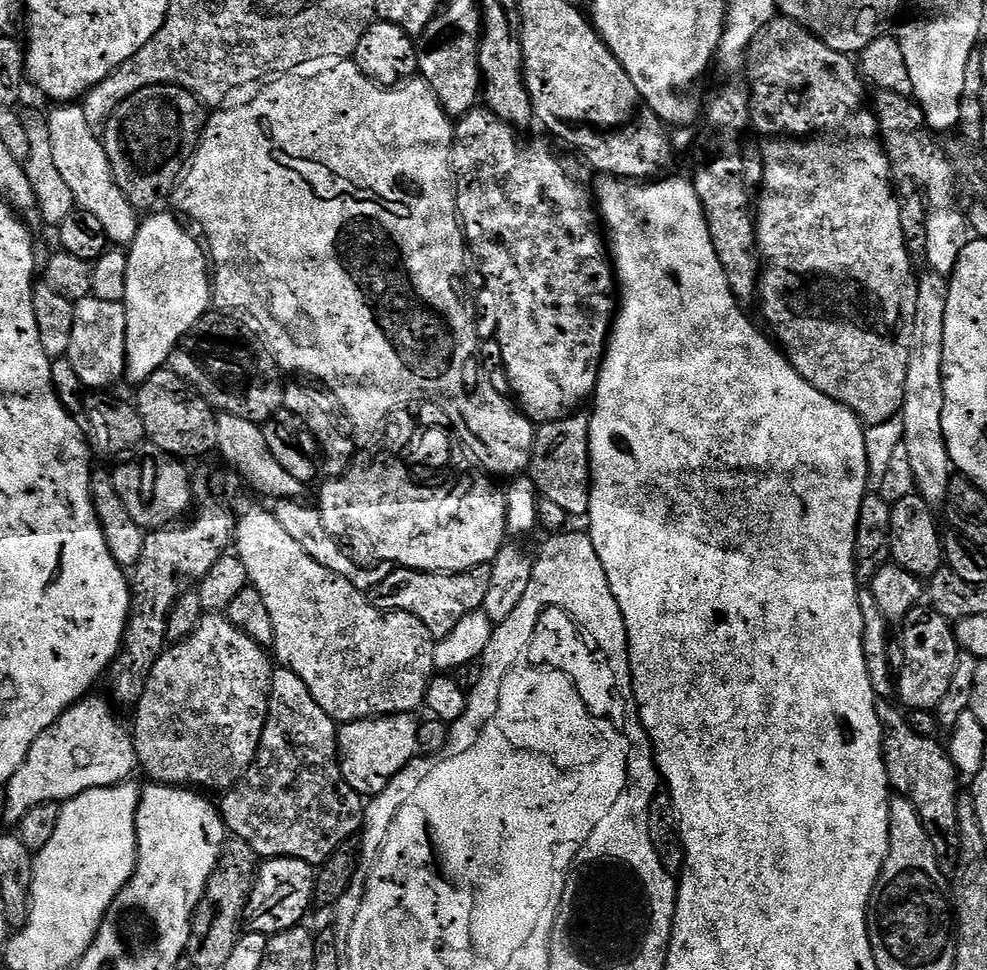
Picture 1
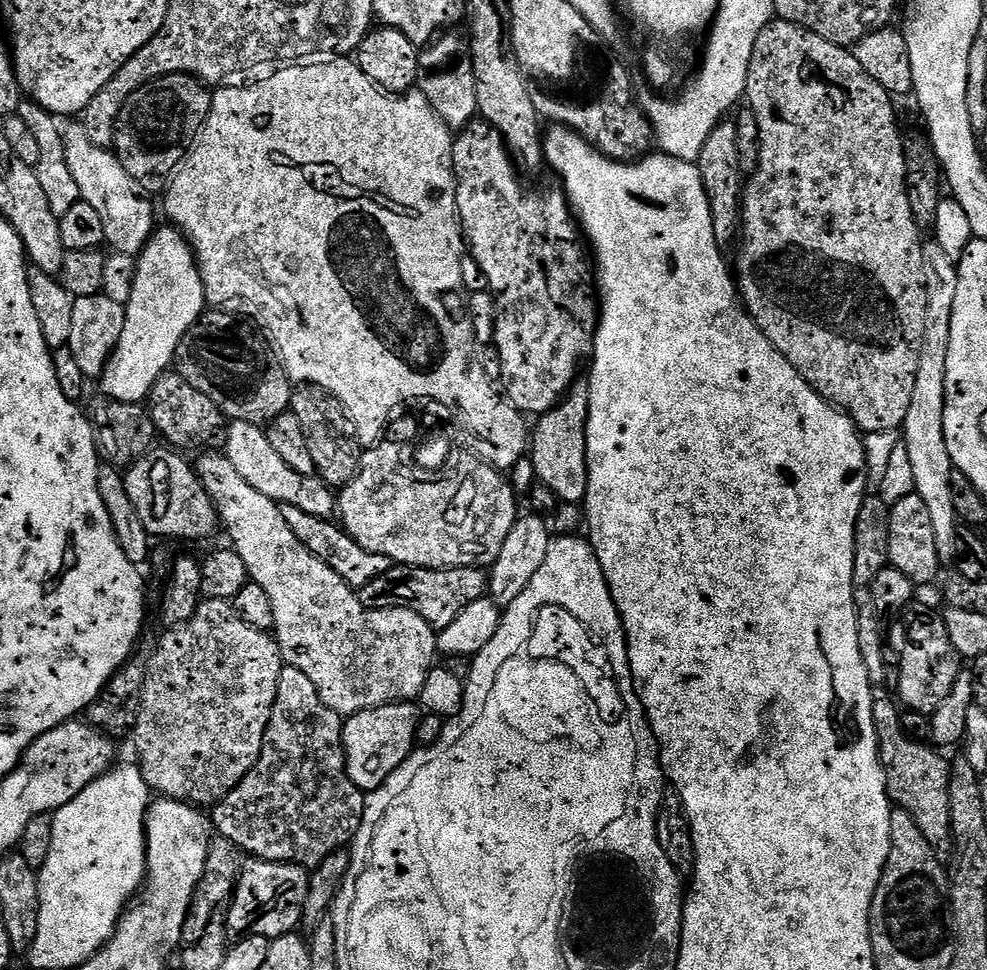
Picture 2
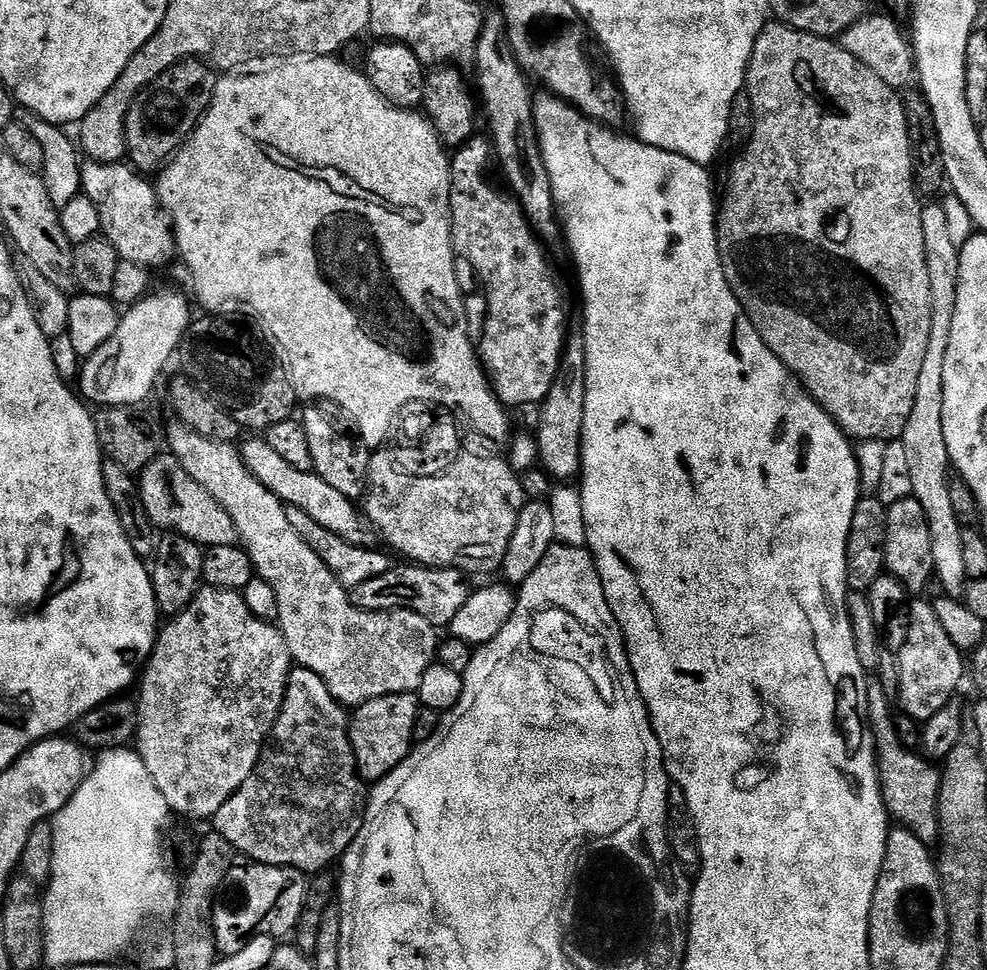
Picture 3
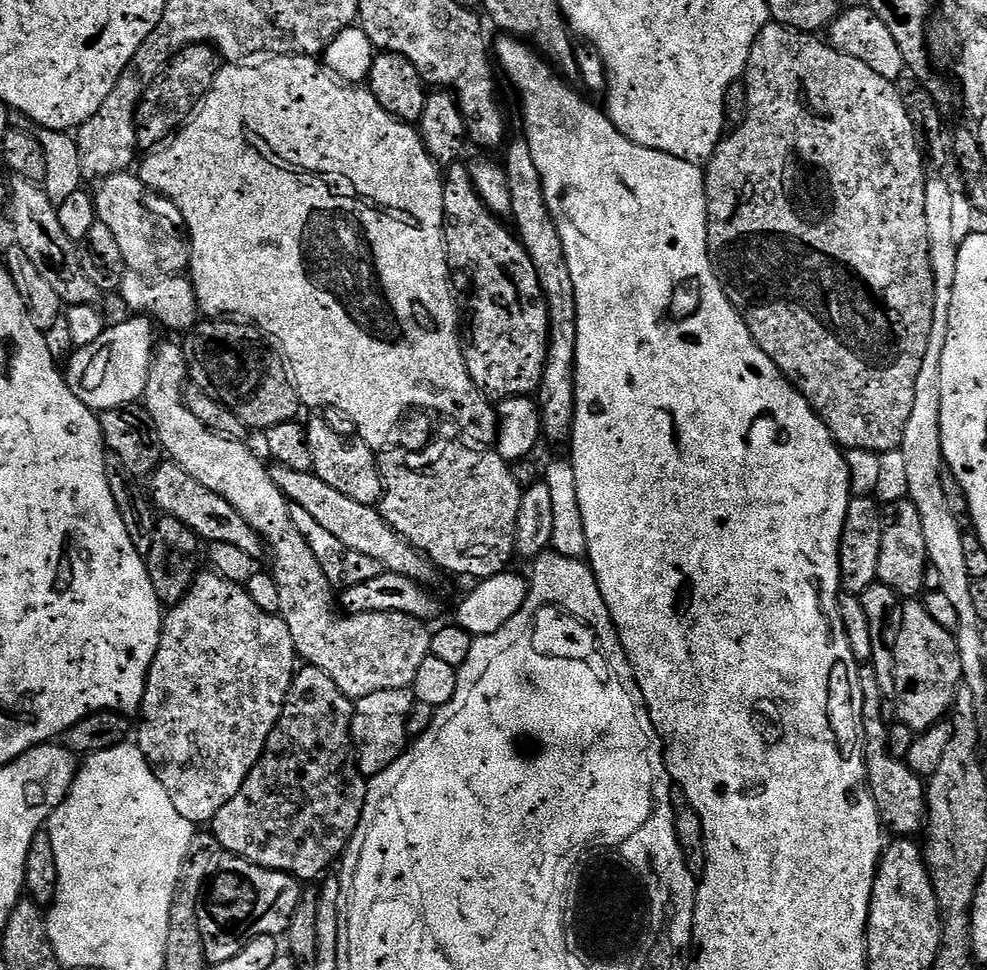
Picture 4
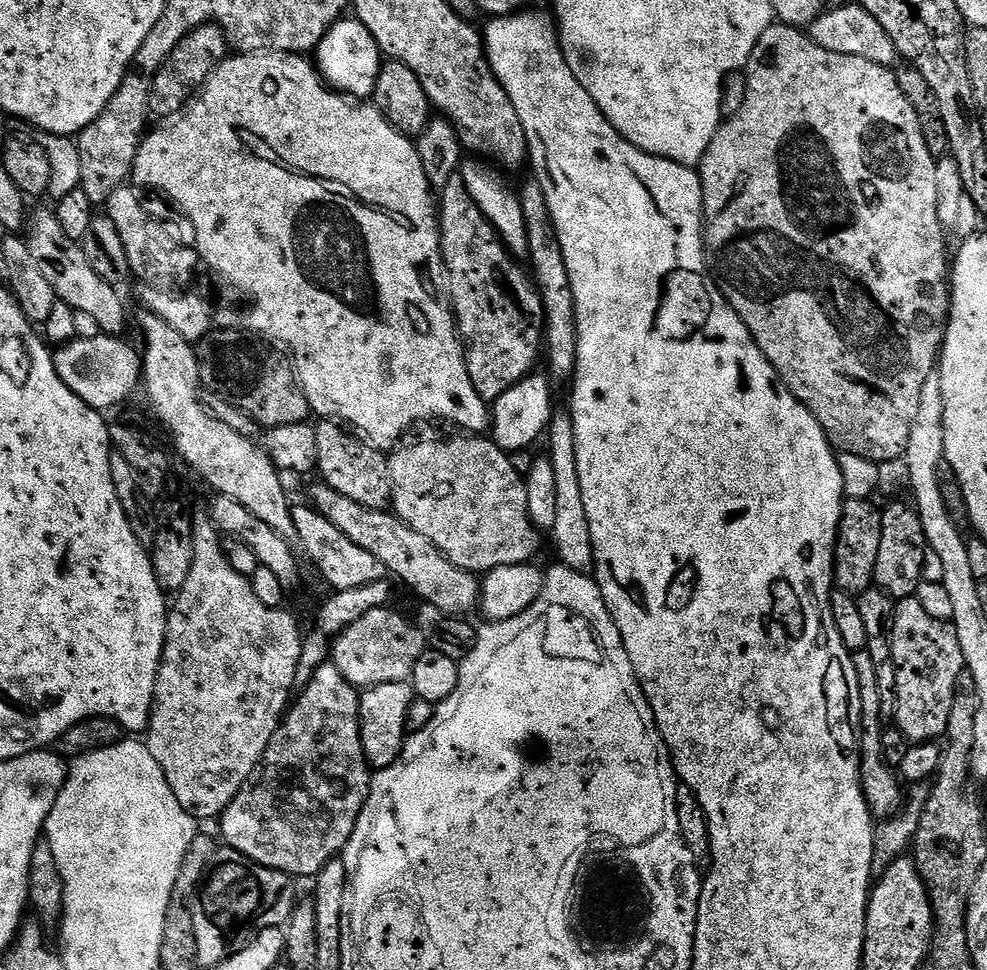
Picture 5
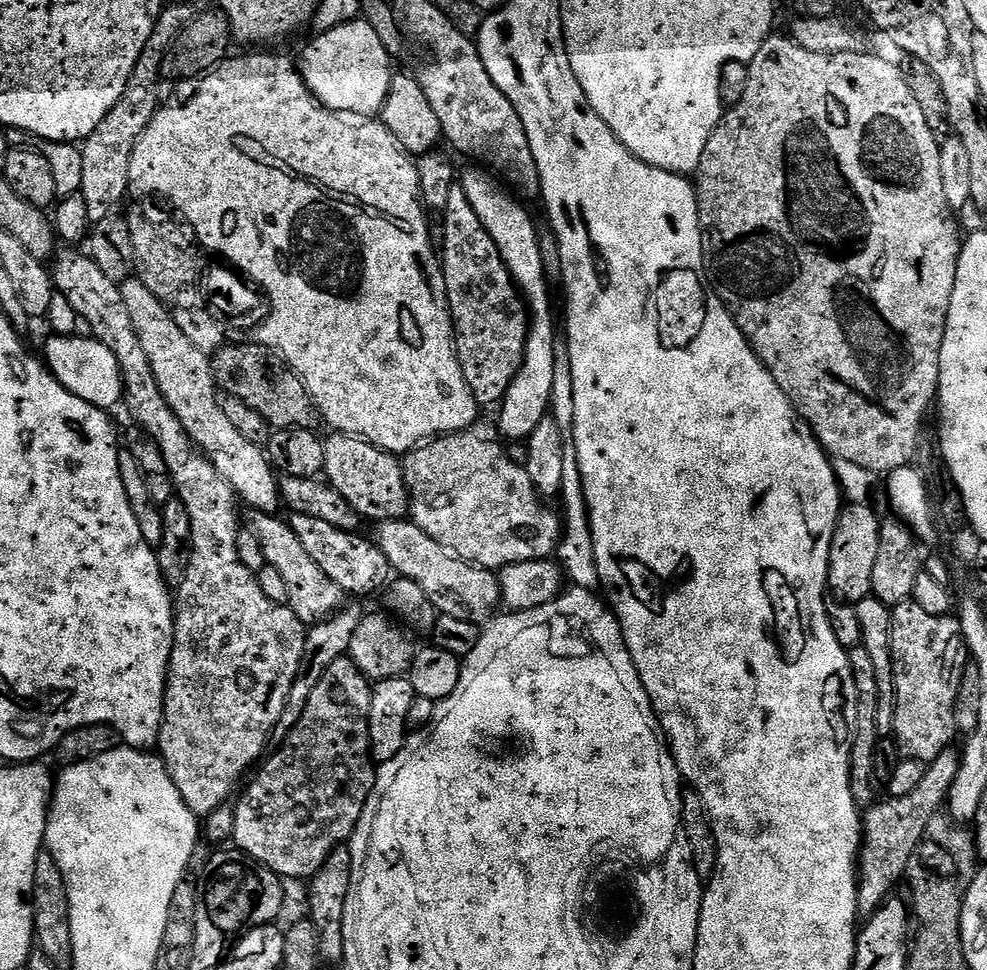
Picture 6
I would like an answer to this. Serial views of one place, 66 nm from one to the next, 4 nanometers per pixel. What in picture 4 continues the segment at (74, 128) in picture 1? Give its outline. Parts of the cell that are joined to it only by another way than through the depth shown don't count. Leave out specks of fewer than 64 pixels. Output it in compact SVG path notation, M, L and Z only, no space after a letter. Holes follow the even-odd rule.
M131 171L119 172L117 176L107 176L99 181L95 189L96 219L110 228L121 250L124 264L129 272L147 276L178 276L189 267L190 245L168 224L163 224L144 205L146 189L139 175Z

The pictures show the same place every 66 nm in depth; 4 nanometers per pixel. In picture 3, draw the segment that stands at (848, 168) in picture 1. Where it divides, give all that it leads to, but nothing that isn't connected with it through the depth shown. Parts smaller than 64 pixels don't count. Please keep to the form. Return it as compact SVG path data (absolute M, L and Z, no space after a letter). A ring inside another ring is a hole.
M769 22L769 23L767 23L767 24L765 24L765 26L764 26L764 31L763 31L763 32L761 32L761 33L760 33L760 36L759 36L759 38L758 38L758 39L757 39L757 40L756 40L756 45L755 45L755 46L754 46L754 50L753 50L753 51L752 51L752 57L751 57L751 58L750 58L750 62L749 62L749 63L748 63L748 74L747 74L747 77L746 77L746 94L747 94L747 96L748 96L748 97L750 97L750 99L752 99L752 105L753 105L753 106L754 106L754 110L755 110L755 111L756 111L756 124L755 124L755 126L754 126L754 127L752 127L752 134L751 134L751 137L750 137L750 139L749 139L749 141L748 141L748 143L747 143L747 144L745 144L745 145L743 145L743 148L742 148L742 151L741 151L741 152L744 152L744 153L742 153L742 154L741 154L741 156L740 156L740 157L738 157L738 158L737 158L737 160L736 160L736 161L734 161L734 162L733 162L733 164L732 164L732 165L730 165L730 166L729 166L729 168L728 168L728 185L726 185L726 186L725 186L725 188L724 188L724 196L723 196L723 192L722 192L722 199L721 199L721 200L720 200L720 201L719 201L719 204L718 204L718 215L717 215L717 217L716 217L716 245L717 245L717 246L718 246L718 250L719 250L719 251L720 251L720 261L721 261L721 262L722 262L722 266L723 266L723 267L724 267L724 273L725 273L725 274L726 274L726 282L727 282L727 283L728 283L728 285L729 285L729 286L730 286L730 290L731 290L731 291L732 291L732 293L733 293L733 294L734 294L734 298L738 298L738 302L739 302L739 303L740 303L740 305L741 305L741 306L742 306L742 310L743 310L743 311L744 311L744 312L745 312L745 313L746 313L746 315L748 315L748 317L749 317L749 318L750 318L750 322L751 322L751 323L752 323L752 325L753 325L753 326L754 326L754 330L758 330L758 334L759 334L759 335L760 335L760 337L761 337L761 338L762 338L762 342L766 342L766 346L770 346L770 350L774 350L774 354L775 354L775 355L776 355L776 357L778 357L778 358L779 358L779 360L780 360L780 361L781 361L781 362L782 362L782 363L784 363L784 365L786 365L786 366L787 366L787 368L788 368L788 369L790 369L790 370L791 370L791 372L792 372L792 374L793 374L793 376L795 376L795 377L796 377L796 379L797 379L797 380L799 380L799 382L800 382L800 385L801 385L801 386L803 386L803 387L804 387L804 388L805 388L805 390L807 390L807 391L808 391L808 392L809 392L809 394L810 394L810 395L812 395L812 397L813 397L813 398L814 398L814 399L816 399L816 401L817 401L817 402L818 402L818 406L822 406L822 410L826 410L826 414L830 414L830 418L831 418L831 419L832 419L832 420L833 420L833 422L834 422L834 423L836 423L836 425L837 425L837 426L838 426L838 427L840 427L840 428L841 428L841 429L842 429L842 431L843 431L843 432L844 432L844 435L845 435L845 436L847 436L847 437L849 437L849 438L851 438L851 439L852 439L852 440L853 440L853 441L856 441L856 442L859 442L859 441L864 441L864 440L878 440L878 441L883 441L883 442L889 442L889 441L894 441L894 440L899 440L899 439L901 439L901 437L903 437L903 434L904 434L904 431L905 431L905 430L906 430L906 422L910 422L910 410L914 410L914 394L918 394L918 374L922 374L922 362L923 362L923 360L925 360L925 359L926 359L926 346L930 346L930 314L931 314L931 313L932 313L932 299L931 299L931 298L930 298L930 270L929 270L929 269L928 269L928 267L927 267L927 266L926 266L926 238L922 238L922 214L923 214L923 213L924 213L924 209L923 209L923 207L922 207L922 197L921 197L921 195L920 195L920 193L919 193L919 192L917 192L917 191L916 191L916 161L915 161L915 160L913 160L913 158L912 158L912 143L911 143L911 142L910 142L910 134L909 134L909 133L908 133L908 127L907 127L907 126L906 126L906 114L905 114L905 113L904 113L904 101L903 101L903 99L902 99L902 96L901 96L901 93L900 93L900 92L899 92L899 91L897 91L897 89L895 89L895 88L891 88L891 87L890 87L890 86L886 86L886 82L882 82L882 78L878 78L878 74L874 74L874 70L870 70L870 69L869 69L869 68L867 68L867 67L866 67L866 66L862 66L862 62L858 62L858 58L854 58L854 54L850 54L850 53L849 53L849 52L847 52L847 50L845 50L845 48L842 48L842 47L840 47L840 45L839 45L839 43L837 43L837 41L836 41L836 40L835 40L835 39L832 39L832 38L825 38L825 37L822 37L822 36L811 36L811 35L810 35L810 34L806 34L806 33L805 33L805 32L799 32L799 31L798 31L798 30L797 30L797 28L790 28L790 27L788 27L788 25L786 25L786 24L781 24L781 23L779 23L779 22Z

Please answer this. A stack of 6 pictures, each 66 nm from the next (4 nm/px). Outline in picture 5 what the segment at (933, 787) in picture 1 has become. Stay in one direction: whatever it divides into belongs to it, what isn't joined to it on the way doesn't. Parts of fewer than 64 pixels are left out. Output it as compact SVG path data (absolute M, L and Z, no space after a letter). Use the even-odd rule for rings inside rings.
M867 650L853 652L854 670L858 674L858 690L860 691L860 715L858 717L858 747L860 749L860 785L862 794L868 803L873 817L891 818L899 815L906 801L906 788L897 769L888 763L882 746L882 721L880 707L882 694L878 690L878 670L874 666L874 658L870 658Z

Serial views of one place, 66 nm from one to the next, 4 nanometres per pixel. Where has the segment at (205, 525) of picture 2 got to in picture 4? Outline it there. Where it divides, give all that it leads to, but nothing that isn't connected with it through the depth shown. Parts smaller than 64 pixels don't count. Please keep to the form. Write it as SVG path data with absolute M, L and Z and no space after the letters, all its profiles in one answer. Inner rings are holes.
M161 462L152 473L150 483L151 503L163 515L178 518L178 522L186 522L188 529L196 533L201 541L213 544L230 542L230 546L238 546L238 550L250 554L250 558L257 561L263 557L263 552L265 555L266 545L258 530L254 530L254 526L250 526L250 522L246 522L246 518L242 518L242 514L238 514L238 510L234 510L226 498L214 494L214 490L206 490L202 482L194 482L194 478L190 478L190 474L186 474L186 470L182 470L179 464Z

